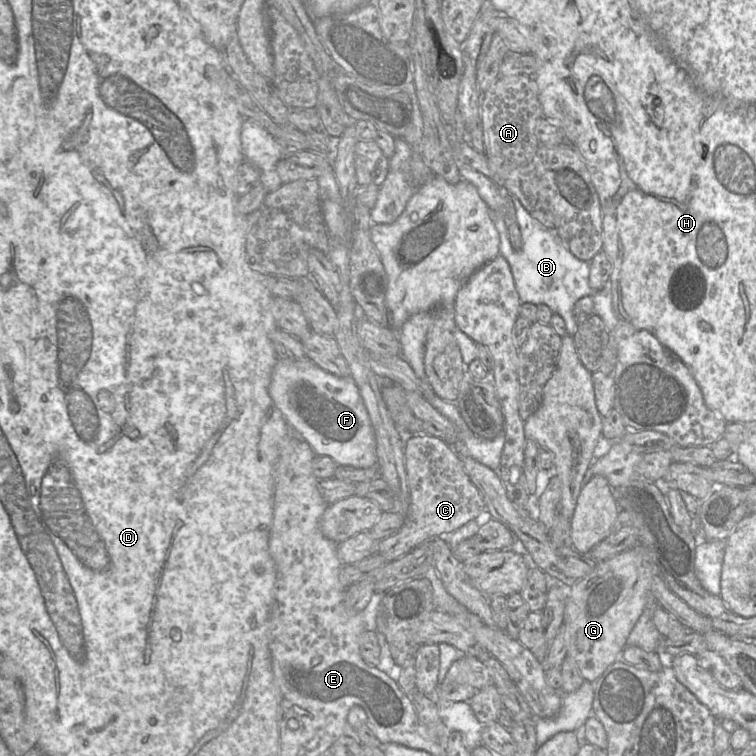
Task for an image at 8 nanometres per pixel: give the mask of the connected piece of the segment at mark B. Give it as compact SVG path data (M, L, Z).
M456 164L462 179L476 187L480 197L491 210L491 216L500 238L500 255L510 266L520 303L547 305L553 313L558 314L564 320L567 334L574 337L579 324L573 314L573 306L582 297L589 296L593 300L594 314L602 319L607 332L611 333L619 324L619 319L613 310L610 279L601 290L592 289L589 286L590 262L575 257L558 234L533 218L516 197L512 197L512 201L523 239L523 247L519 251L514 250L510 244L508 229L504 221L504 198L509 194L470 165Z

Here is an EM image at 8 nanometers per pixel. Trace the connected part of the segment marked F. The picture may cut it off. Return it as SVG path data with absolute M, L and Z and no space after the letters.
M277 359L269 385L269 395L294 434L309 444L318 456L328 456L338 466L369 468L377 464L376 441L371 421L353 378L335 376L310 359Z

